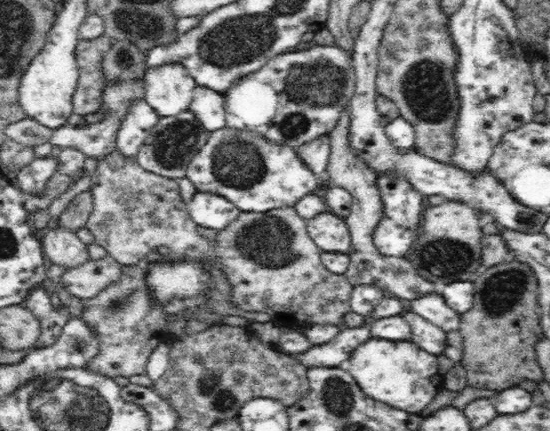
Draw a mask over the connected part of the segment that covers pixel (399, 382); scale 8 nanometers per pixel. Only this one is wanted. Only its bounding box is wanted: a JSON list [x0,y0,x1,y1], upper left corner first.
[344,338,443,415]

